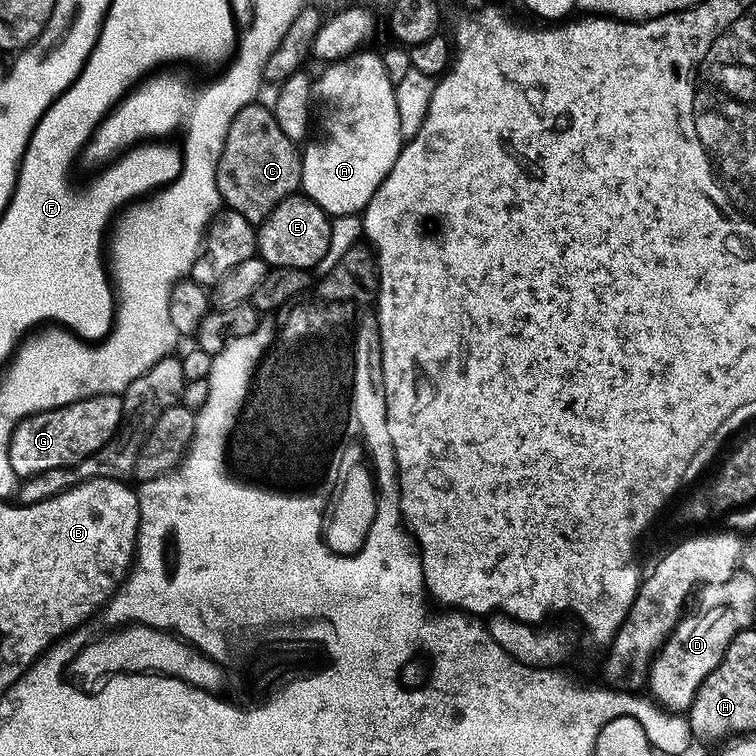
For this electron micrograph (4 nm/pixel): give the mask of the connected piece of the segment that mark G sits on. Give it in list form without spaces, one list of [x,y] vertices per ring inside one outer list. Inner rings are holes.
[[[111,392],[98,394],[61,408],[51,408],[45,412],[35,412],[18,422],[10,438],[8,453],[10,466],[17,478],[37,476],[46,470],[74,467],[78,462],[90,458],[122,426],[125,419],[123,395]]]

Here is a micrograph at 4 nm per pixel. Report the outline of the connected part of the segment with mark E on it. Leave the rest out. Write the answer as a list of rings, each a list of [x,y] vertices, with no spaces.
[[[297,194],[287,196],[270,214],[258,225],[256,233],[256,250],[261,260],[266,261],[274,268],[303,268],[312,270],[315,264],[320,264],[324,260],[324,255],[329,255],[331,246],[332,221],[328,213],[322,210],[322,206],[314,203],[309,196]]]

